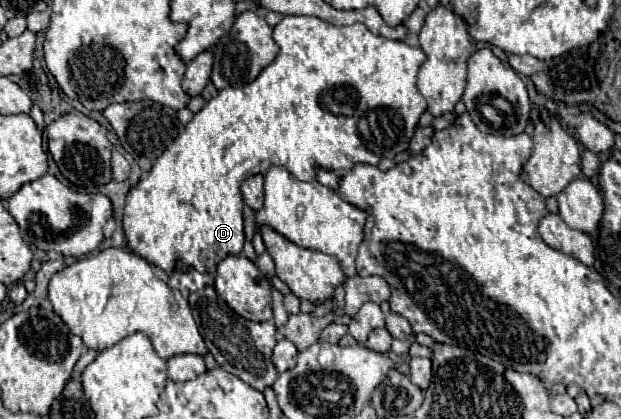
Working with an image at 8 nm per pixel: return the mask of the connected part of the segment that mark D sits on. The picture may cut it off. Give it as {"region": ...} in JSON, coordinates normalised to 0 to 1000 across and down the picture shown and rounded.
{"region":[[[457,38],[454,53],[441,62],[438,91],[451,110],[444,143],[435,158],[428,158],[409,196],[403,196],[390,210],[361,210],[351,220],[348,234],[332,243],[332,253],[319,272],[312,272],[312,282],[306,286],[300,310],[280,334],[280,344],[274,344],[274,353],[267,353],[267,363],[261,363],[261,372],[248,387],[235,430],[225,430],[216,444],[216,453],[206,458],[203,496],[200,496],[200,558],[206,573],[206,592],[216,606],[235,616],[238,625],[258,635],[271,654],[280,644],[280,621],[287,621],[287,616],[296,630],[312,635],[319,649],[348,649],[348,635],[354,621],[390,601],[390,587],[393,587],[393,520],[390,520],[393,482],[386,473],[386,439],[399,420],[425,415],[441,391],[441,396],[461,396],[480,430],[499,434],[509,425],[509,415],[515,406],[535,406],[535,411],[554,415],[554,411],[567,406],[573,391],[605,396],[615,377],[634,377],[641,363],[651,363],[657,353],[660,329],[667,325],[670,291],[673,291],[676,272],[686,263],[686,239],[673,224],[673,210],[670,210],[673,162],[686,138],[673,110],[660,110],[647,95],[625,95],[618,86],[599,81],[586,57],[538,62],[538,57],[528,57],[528,53],[522,53],[515,43],[502,43],[502,38]]]}

